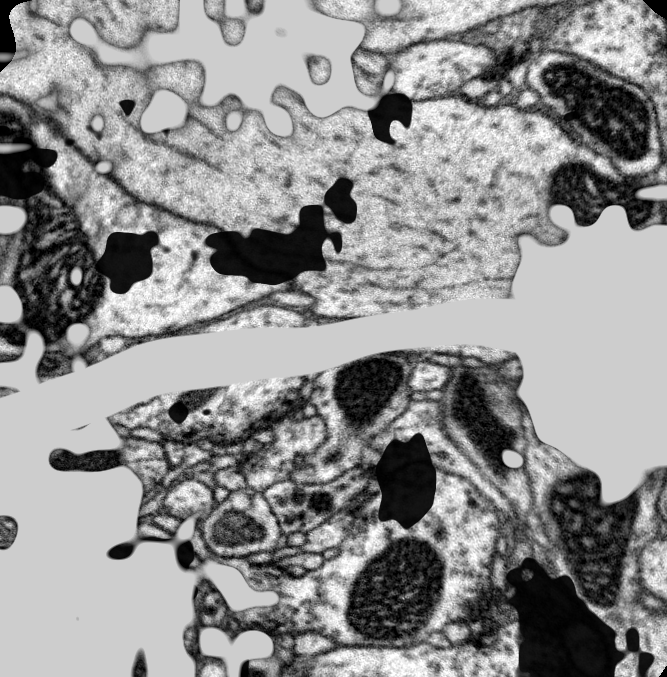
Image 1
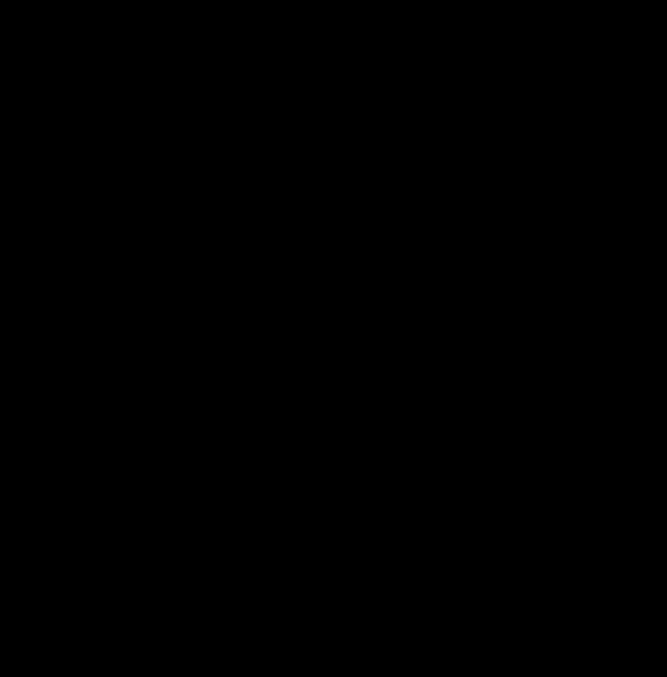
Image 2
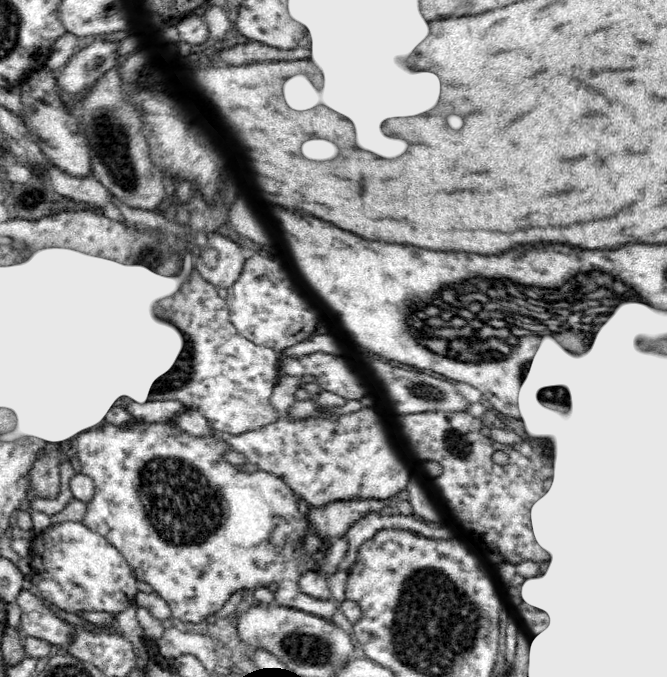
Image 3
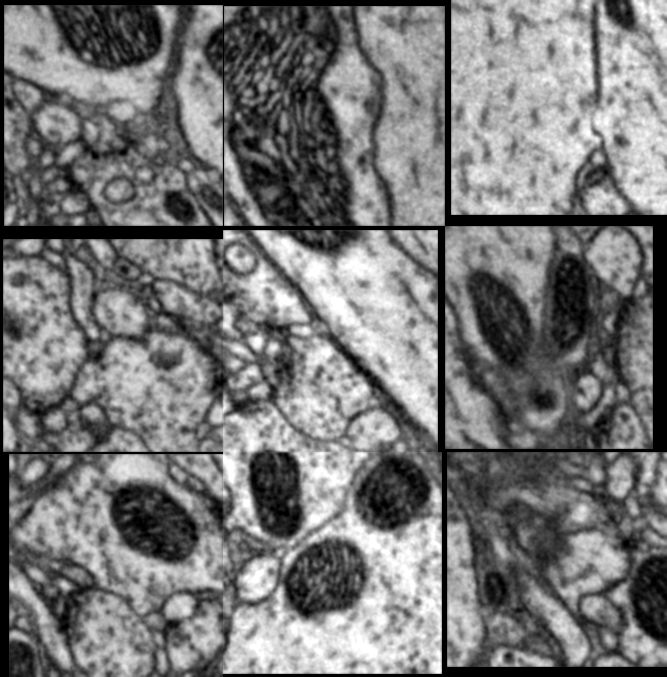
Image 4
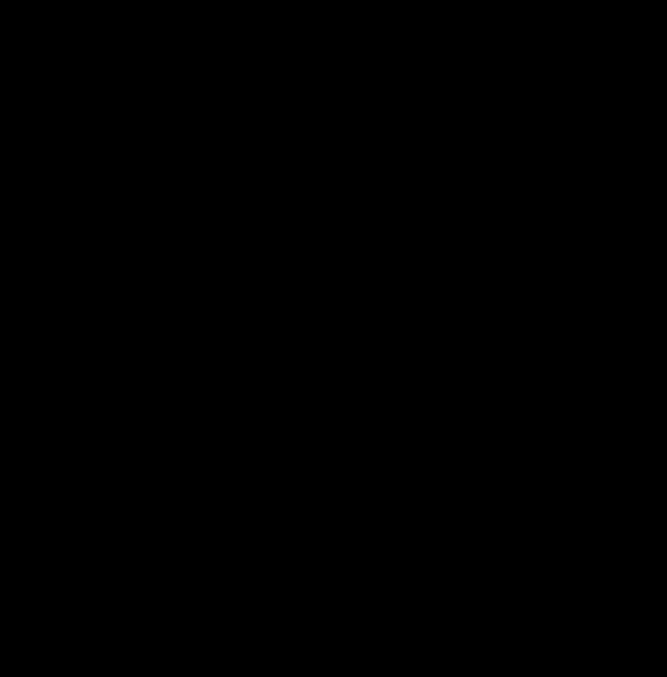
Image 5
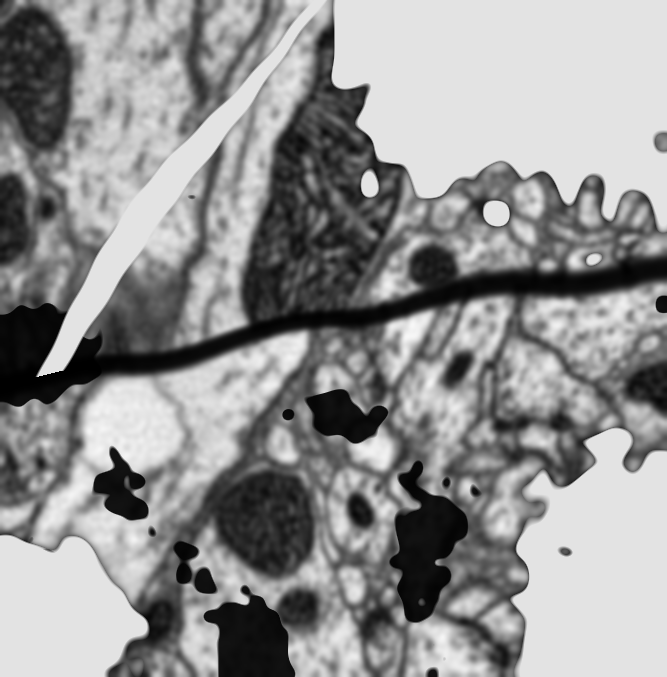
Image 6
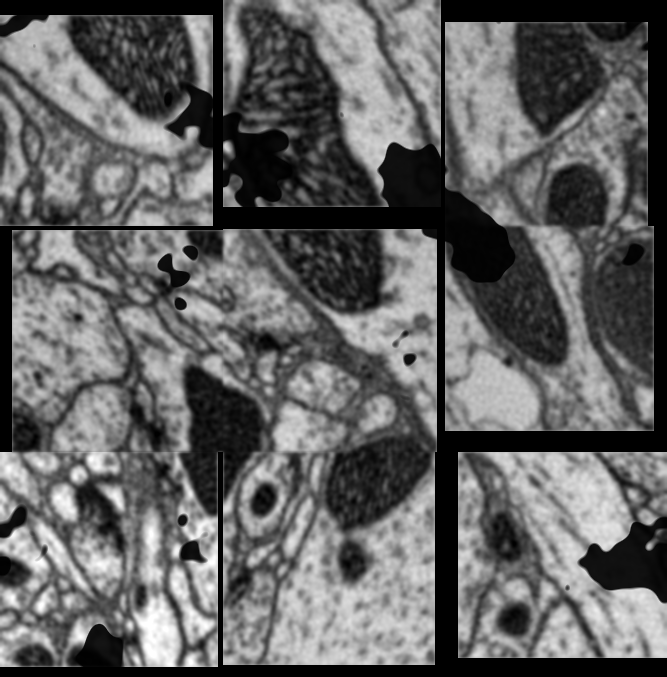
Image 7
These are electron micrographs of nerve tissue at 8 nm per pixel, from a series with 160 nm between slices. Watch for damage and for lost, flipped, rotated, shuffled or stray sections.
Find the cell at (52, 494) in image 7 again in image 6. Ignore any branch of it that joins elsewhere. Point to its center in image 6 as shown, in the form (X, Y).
(518, 575)

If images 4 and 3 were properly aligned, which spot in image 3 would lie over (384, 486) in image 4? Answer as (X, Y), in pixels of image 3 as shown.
(163, 266)

